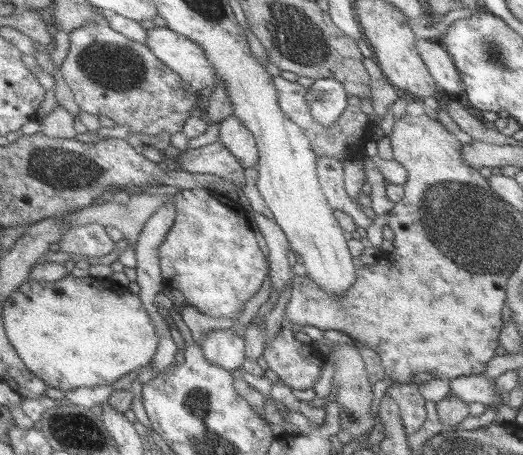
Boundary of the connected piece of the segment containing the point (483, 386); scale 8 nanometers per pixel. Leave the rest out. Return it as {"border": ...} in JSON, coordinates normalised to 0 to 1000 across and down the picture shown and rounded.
{"border":[[[902,822],[899,826],[876,829],[853,840],[859,853],[855,866],[870,870],[887,888],[914,884],[927,895],[937,888],[969,888],[967,868],[952,866],[945,857],[945,842],[922,822]]]}

